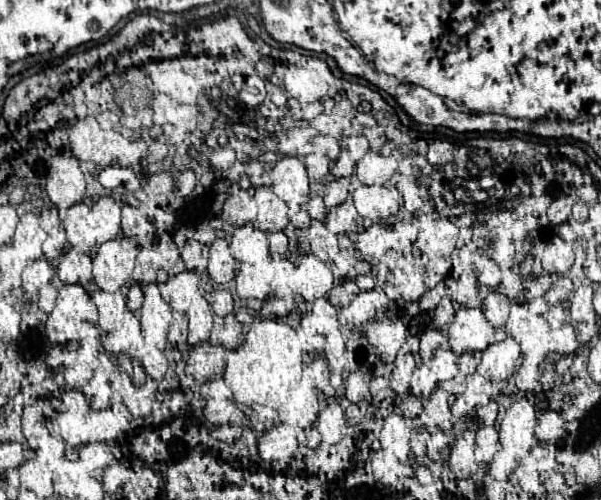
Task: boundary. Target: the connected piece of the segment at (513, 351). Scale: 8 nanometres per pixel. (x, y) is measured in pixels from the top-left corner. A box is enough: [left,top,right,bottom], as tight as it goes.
[477,338,524,382]

